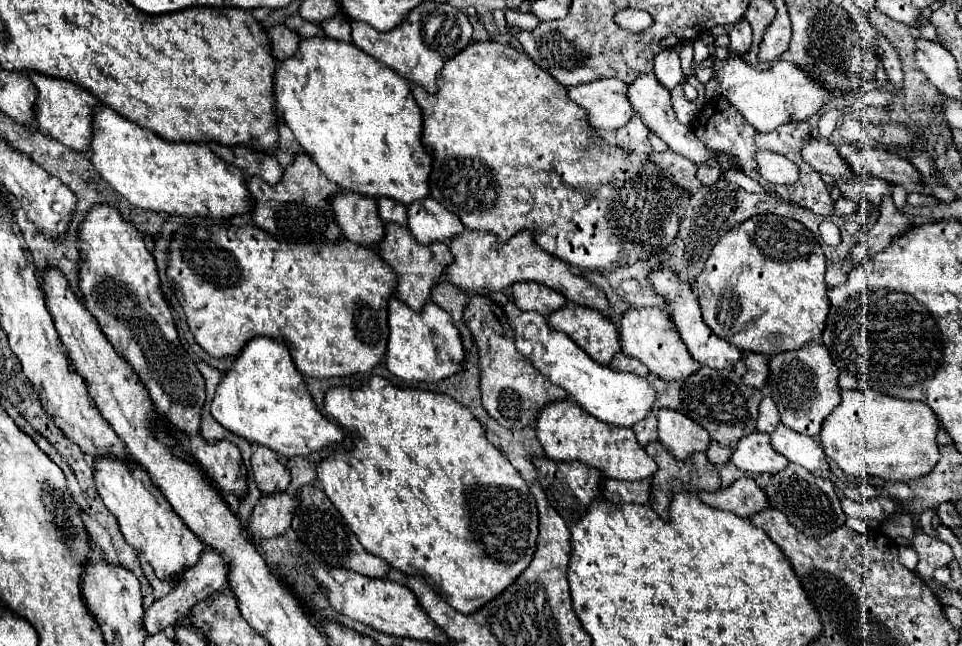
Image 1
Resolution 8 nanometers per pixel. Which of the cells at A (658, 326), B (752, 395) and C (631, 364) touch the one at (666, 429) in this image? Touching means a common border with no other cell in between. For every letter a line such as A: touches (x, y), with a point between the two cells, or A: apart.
A: apart
B: touches (689, 418)
C: apart

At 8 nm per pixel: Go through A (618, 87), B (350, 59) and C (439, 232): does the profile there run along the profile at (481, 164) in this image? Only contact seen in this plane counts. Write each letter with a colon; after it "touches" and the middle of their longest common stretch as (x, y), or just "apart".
A: touches (581, 108)
B: touches (421, 138)
C: touches (448, 210)

